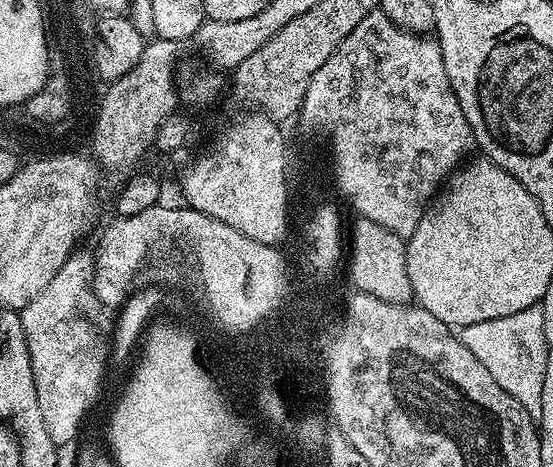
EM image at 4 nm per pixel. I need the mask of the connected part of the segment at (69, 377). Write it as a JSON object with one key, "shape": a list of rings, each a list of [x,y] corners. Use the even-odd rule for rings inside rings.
{"shape":[[[83,249],[77,250],[54,273],[54,281],[30,301],[20,311],[22,329],[26,333],[26,341],[30,349],[30,361],[34,369],[34,385],[38,389],[38,405],[42,405],[42,417],[46,421],[46,429],[50,437],[58,445],[68,443],[80,431],[80,422],[84,414],[96,403],[101,384],[104,382],[106,368],[109,366],[109,351],[112,348],[114,315],[104,306],[92,288],[92,268],[94,259]]]}

